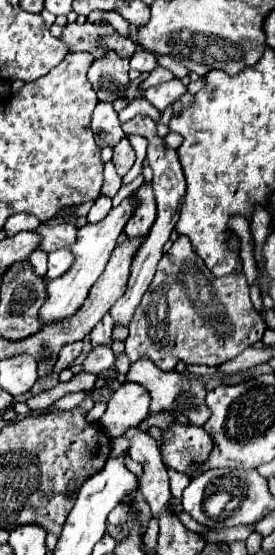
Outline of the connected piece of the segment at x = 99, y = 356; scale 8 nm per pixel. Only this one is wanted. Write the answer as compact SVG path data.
M95 347L95 349L87 355L87 359L83 361L83 371L91 371L91 373L99 375L103 369L111 367L113 359L115 359L115 357L113 357L111 347Z

